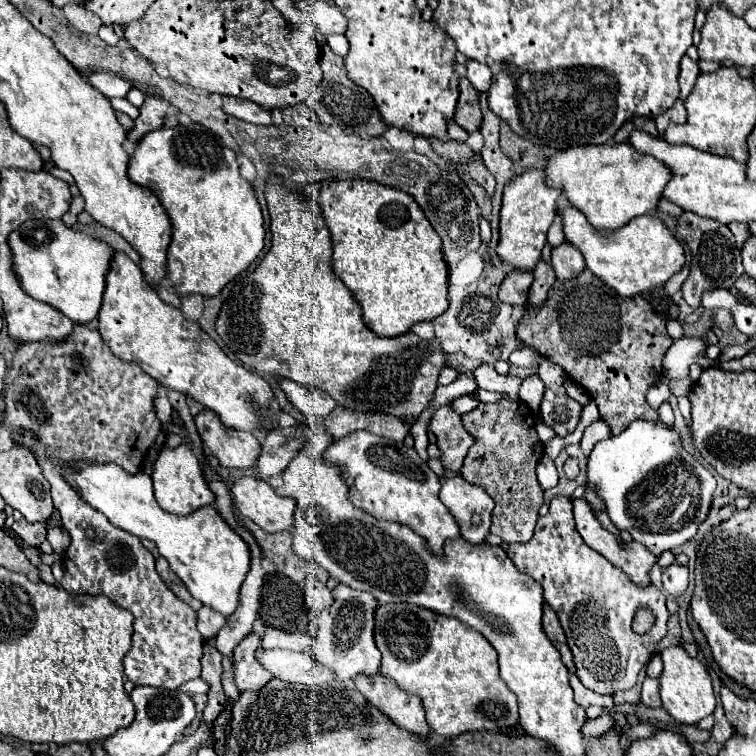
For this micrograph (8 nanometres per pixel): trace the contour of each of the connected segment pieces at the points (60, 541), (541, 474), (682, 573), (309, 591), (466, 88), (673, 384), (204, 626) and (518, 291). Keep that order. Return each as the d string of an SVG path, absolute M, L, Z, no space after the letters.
M49 528L47 540L49 540L49 544L53 546L53 550L55 550L59 556L63 556L63 552L67 550L67 544L71 542L69 536L67 536L67 530L63 530L63 528Z
M543 456L537 464L537 480L541 484L543 490L551 490L553 486L557 486L557 470L551 458Z
M673 562L663 570L663 588L669 596L681 596L689 586L689 572L687 566Z
M307 574L303 592L311 614L319 614L321 608L327 608L327 604L331 604L331 590L325 584L321 584L313 574Z
M459 78L459 104L455 112L455 124L465 128L467 132L475 132L481 128L481 108L479 108L479 98L475 88L467 78Z
M685 378L685 380L671 380L669 382L669 388L671 388L671 394L673 396L687 396L693 388L693 380L691 378Z
M203 606L203 608L199 610L197 630L199 630L205 638L215 638L217 632L219 632L219 628L221 628L223 624L225 624L225 618L223 618L219 612L215 612L213 608Z
M513 270L505 276L499 288L499 300L505 300L513 306L525 306L527 304L527 292L533 282L533 274L525 270Z

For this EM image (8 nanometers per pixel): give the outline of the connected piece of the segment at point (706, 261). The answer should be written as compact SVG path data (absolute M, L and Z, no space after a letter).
M685 212L677 220L677 234L687 242L693 262L691 262L691 276L683 284L683 298L691 308L701 308L701 294L709 288L731 288L735 280L743 274L741 264L741 250L735 244L735 236L725 224L719 224L717 220L707 220L701 216L695 216L693 212Z

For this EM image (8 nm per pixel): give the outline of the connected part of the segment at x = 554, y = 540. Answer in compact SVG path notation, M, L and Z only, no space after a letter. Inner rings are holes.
M565 496L551 500L549 514L537 520L533 538L527 544L507 546L507 556L519 572L543 586L545 602L555 610L575 656L579 680L597 694L615 694L633 688L639 672L667 632L669 612L663 592L635 588L605 556L587 548L575 528L573 504ZM639 606L647 606L655 616L655 624L645 636L631 630Z

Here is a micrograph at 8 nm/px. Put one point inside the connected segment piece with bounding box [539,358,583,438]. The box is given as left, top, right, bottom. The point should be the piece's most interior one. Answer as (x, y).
(558, 410)

